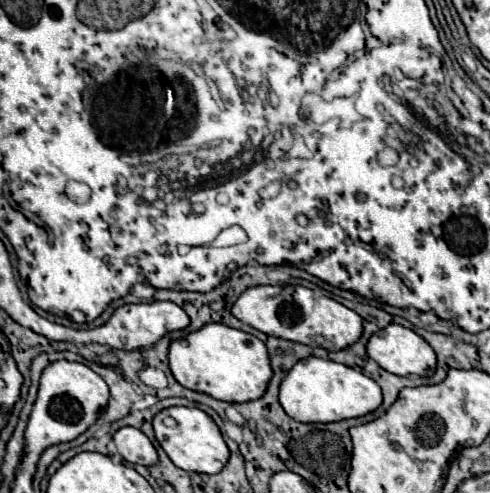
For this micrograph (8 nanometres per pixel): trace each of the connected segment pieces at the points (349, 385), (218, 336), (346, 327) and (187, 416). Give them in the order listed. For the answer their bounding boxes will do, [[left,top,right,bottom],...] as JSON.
[[280,357,382,423],[168,323,272,403],[232,285,362,351],[154,407,230,475]]

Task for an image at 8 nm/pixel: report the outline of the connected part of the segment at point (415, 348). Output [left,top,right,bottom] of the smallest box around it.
[366,323,436,377]

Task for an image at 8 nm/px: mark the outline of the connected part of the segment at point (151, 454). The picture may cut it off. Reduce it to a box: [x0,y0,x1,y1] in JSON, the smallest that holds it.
[114,427,158,465]

